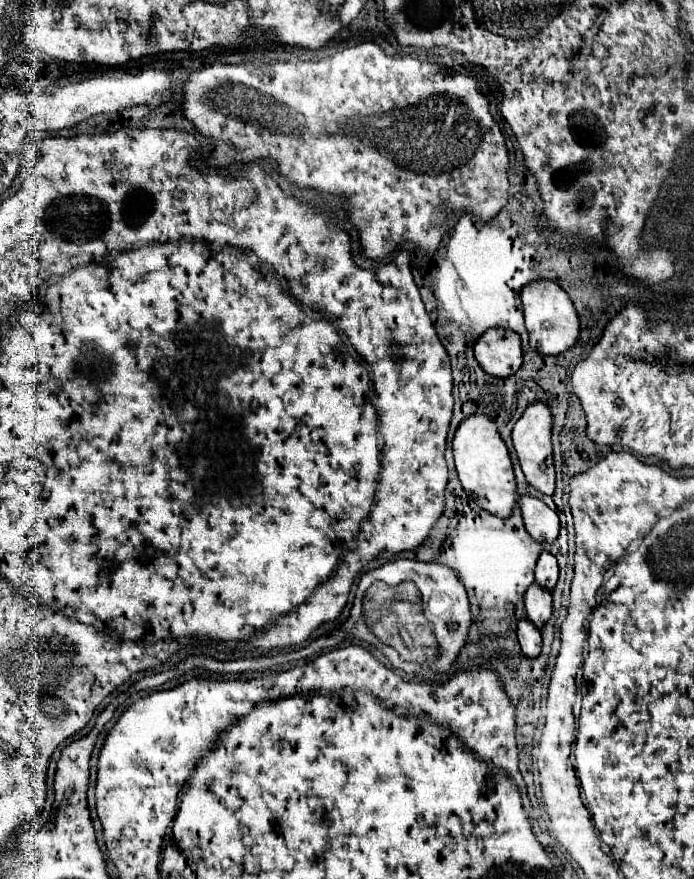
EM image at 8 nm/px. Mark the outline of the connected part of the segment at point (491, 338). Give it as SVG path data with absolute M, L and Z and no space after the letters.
M486 330L474 346L474 356L484 372L492 376L512 376L522 366L520 338L512 330Z

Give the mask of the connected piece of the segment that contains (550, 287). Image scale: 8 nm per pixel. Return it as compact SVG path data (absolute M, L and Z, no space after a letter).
M538 280L522 288L522 306L526 318L526 330L530 336L530 346L542 356L558 356L570 350L580 336L580 320L570 296L550 280Z

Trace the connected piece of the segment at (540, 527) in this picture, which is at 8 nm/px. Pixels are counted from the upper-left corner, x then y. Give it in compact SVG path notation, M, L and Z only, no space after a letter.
M522 496L520 510L522 510L526 532L536 542L548 542L548 544L556 542L560 532L560 520L554 510L550 510L542 500L532 496Z

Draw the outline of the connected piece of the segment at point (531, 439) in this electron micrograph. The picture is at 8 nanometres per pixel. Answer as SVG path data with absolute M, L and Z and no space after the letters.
M544 402L530 404L512 430L512 442L514 442L514 448L516 448L516 454L518 454L526 480L538 492L548 494L548 496L554 494L554 460L552 460L550 430L552 430L552 414Z

